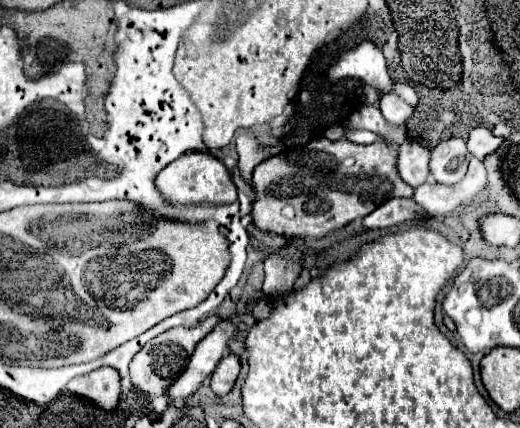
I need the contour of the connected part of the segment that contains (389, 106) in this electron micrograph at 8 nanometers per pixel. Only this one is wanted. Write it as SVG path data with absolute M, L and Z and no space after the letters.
M383 94L381 96L381 112L383 112L383 118L387 120L387 124L391 126L405 126L407 120L413 116L413 106L405 104L399 96L395 94Z

